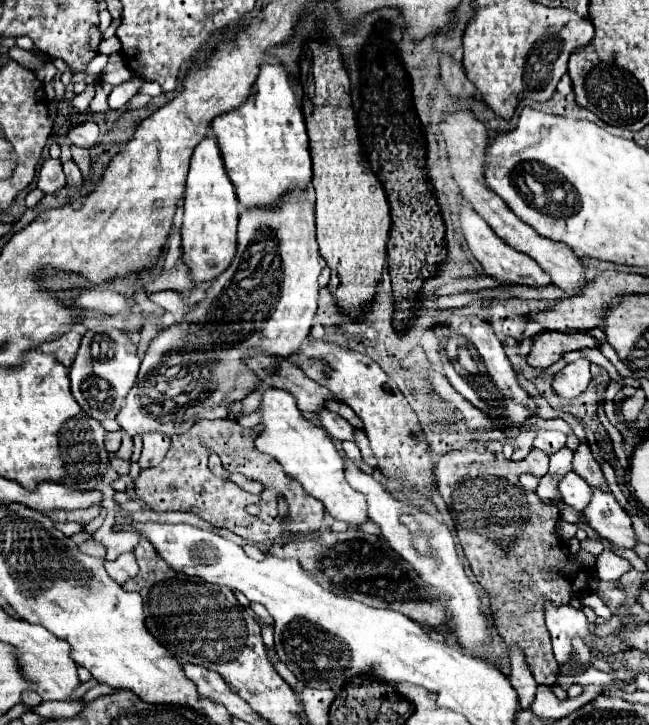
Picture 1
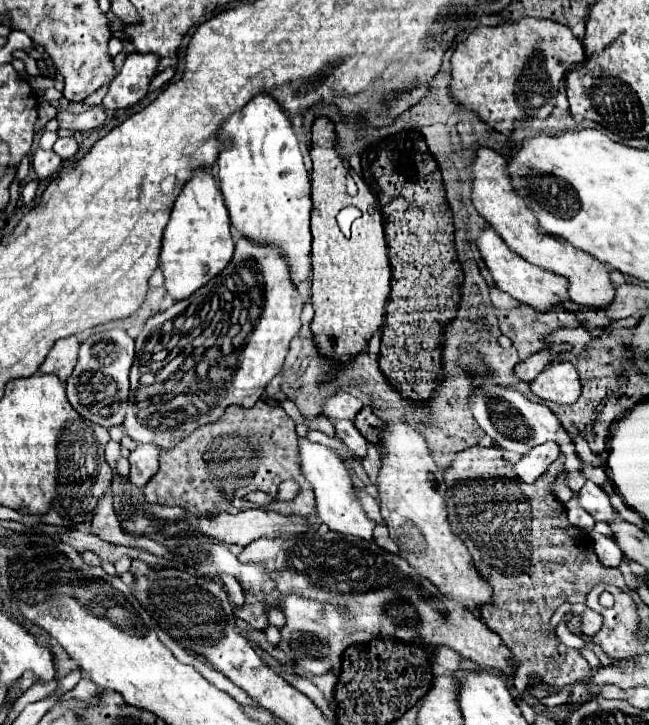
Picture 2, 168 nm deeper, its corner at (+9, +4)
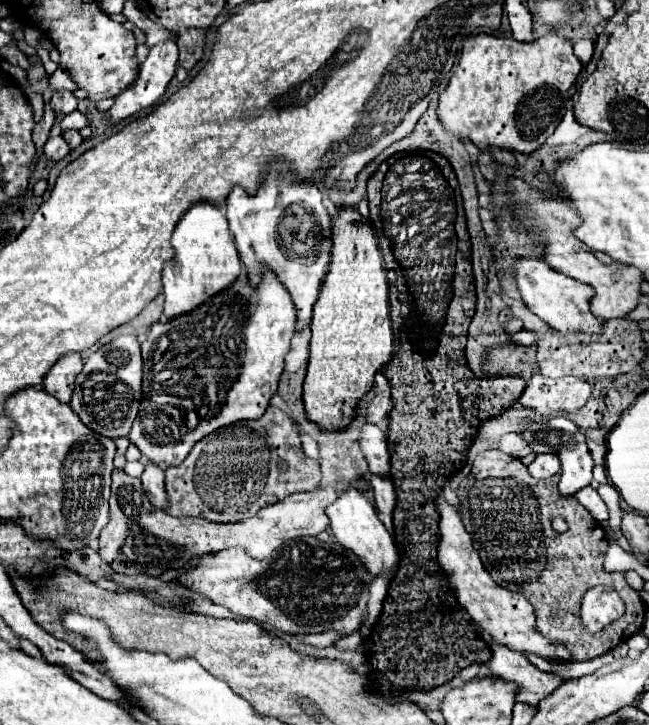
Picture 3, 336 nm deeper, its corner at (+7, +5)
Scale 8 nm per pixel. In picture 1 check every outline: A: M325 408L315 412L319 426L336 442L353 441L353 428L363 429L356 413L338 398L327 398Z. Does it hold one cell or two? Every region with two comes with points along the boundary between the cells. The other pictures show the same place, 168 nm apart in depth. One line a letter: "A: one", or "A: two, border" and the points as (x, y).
A: two, border (325, 408), (345, 418), (352, 428)

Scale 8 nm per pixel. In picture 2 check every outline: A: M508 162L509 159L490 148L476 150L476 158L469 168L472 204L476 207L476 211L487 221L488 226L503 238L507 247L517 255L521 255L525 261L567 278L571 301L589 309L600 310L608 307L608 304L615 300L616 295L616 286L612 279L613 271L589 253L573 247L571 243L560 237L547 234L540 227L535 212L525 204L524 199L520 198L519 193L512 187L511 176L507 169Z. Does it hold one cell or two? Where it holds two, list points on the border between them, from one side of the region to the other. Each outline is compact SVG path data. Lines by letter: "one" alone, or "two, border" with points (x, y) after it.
A: one

